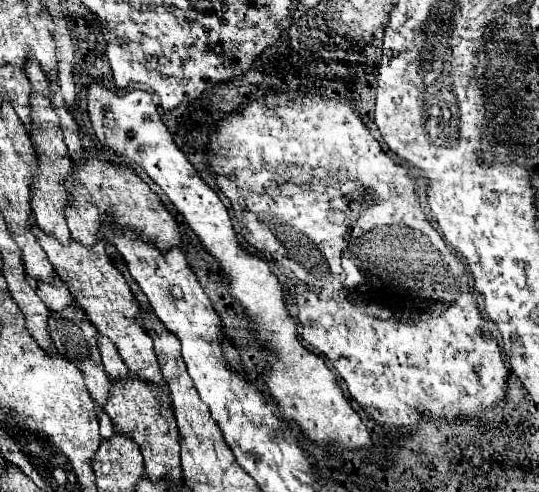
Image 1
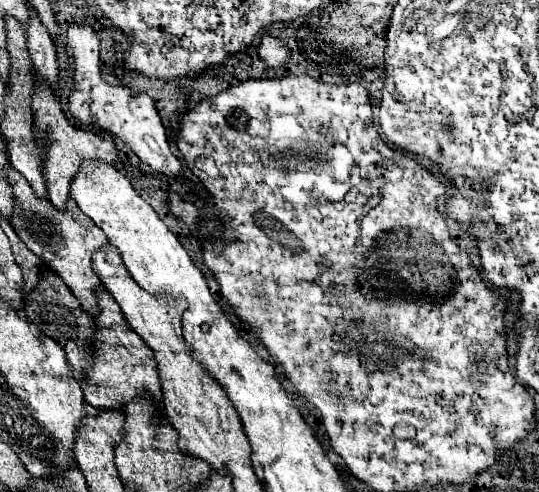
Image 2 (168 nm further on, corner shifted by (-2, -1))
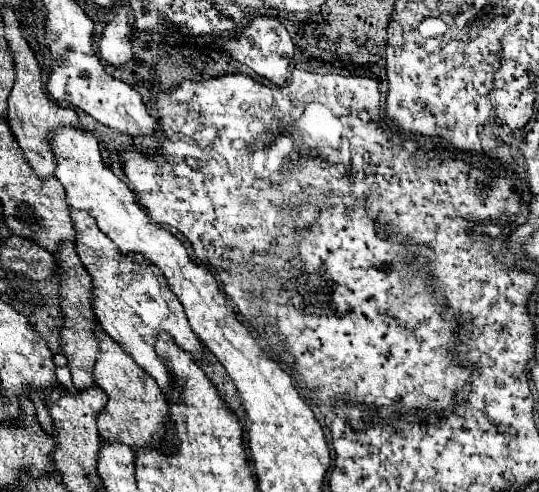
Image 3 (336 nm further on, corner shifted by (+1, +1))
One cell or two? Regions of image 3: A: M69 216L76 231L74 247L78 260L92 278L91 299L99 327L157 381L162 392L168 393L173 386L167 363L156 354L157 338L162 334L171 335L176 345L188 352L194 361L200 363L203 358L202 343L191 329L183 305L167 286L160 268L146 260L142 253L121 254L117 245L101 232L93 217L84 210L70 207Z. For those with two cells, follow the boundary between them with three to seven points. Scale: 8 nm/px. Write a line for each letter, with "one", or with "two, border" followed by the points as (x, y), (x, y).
A: one

